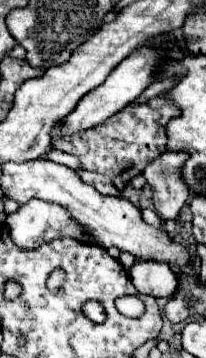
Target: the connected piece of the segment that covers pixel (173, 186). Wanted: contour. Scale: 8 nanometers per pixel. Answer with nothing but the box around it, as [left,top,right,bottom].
[144,152,188,220]

